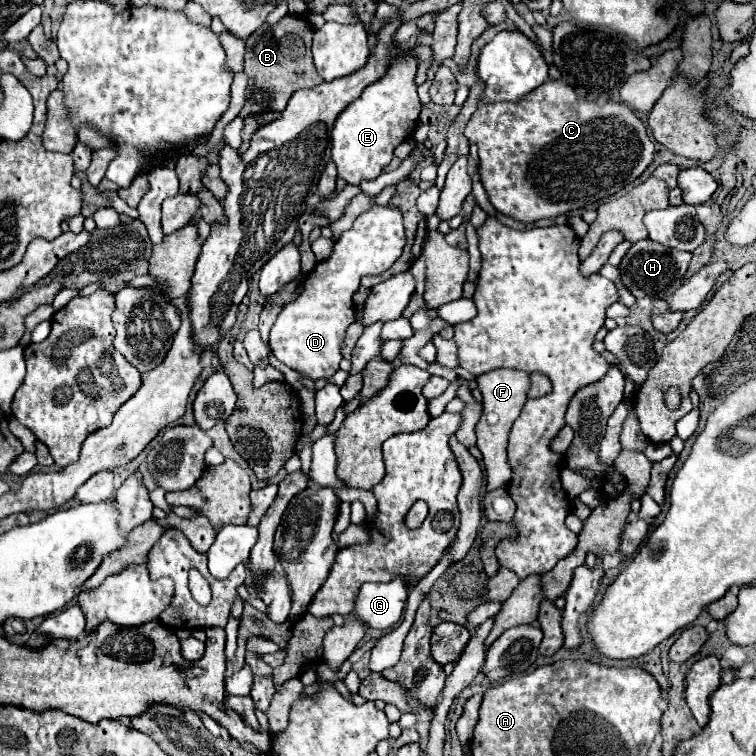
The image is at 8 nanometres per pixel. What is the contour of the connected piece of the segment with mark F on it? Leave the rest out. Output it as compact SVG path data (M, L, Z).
M496 369L490 373L484 373L480 377L476 377L478 389L482 393L482 417L476 425L476 435L478 435L478 449L484 457L484 465L486 465L486 491L494 491L498 487L506 487L510 477L512 477L512 469L506 463L506 445L508 445L508 433L514 425L514 421L518 419L522 405L526 403L526 391L530 387L528 381L528 373L524 371L512 371L512 369Z

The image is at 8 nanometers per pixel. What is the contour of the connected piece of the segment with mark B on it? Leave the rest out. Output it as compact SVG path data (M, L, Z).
M286 15L284 19L280 19L280 23L264 23L250 35L244 55L244 73L248 75L248 87L246 103L240 111L242 119L264 111L284 111L294 91L298 91L300 87L316 87L322 83L312 61L312 33L314 27L308 23L308 19Z

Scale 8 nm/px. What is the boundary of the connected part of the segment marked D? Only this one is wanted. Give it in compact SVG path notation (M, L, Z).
M374 205L368 213L362 213L354 221L354 227L338 239L332 255L306 275L302 295L288 303L278 315L270 331L270 347L276 359L294 371L302 371L312 381L332 377L342 361L340 341L344 339L348 325L356 321L352 295L358 291L360 279L364 275L380 275L388 271L402 255L405 244L400 211Z

